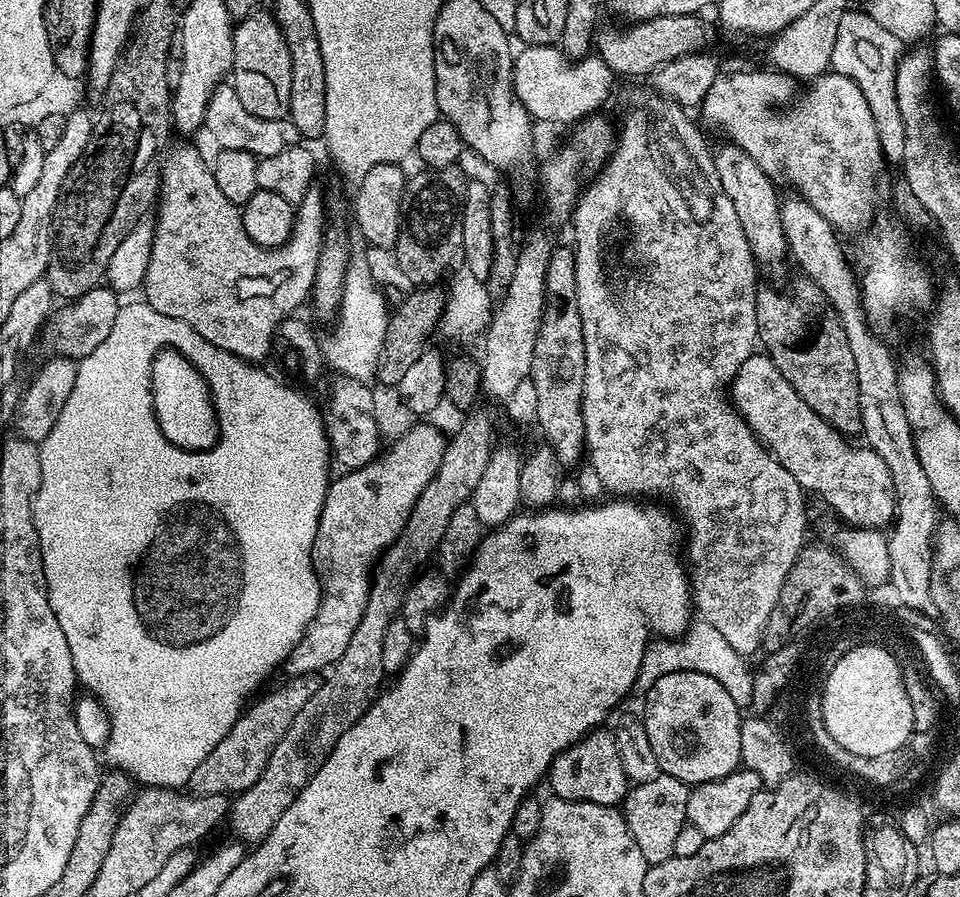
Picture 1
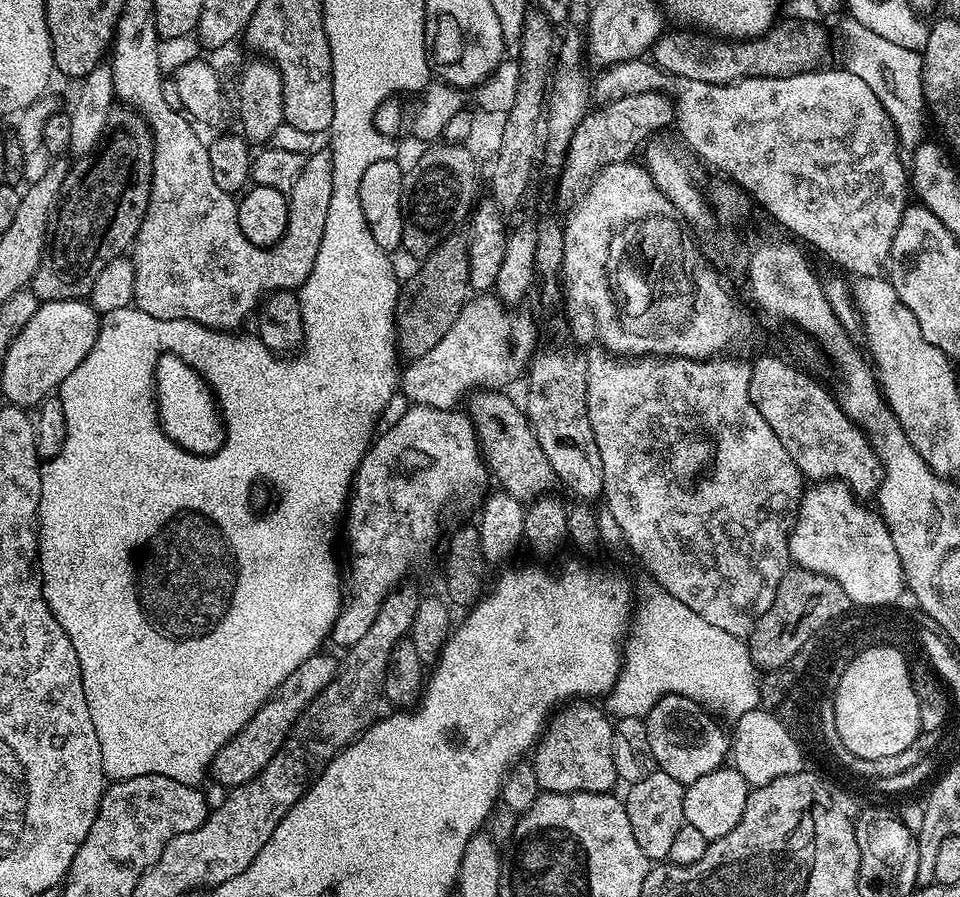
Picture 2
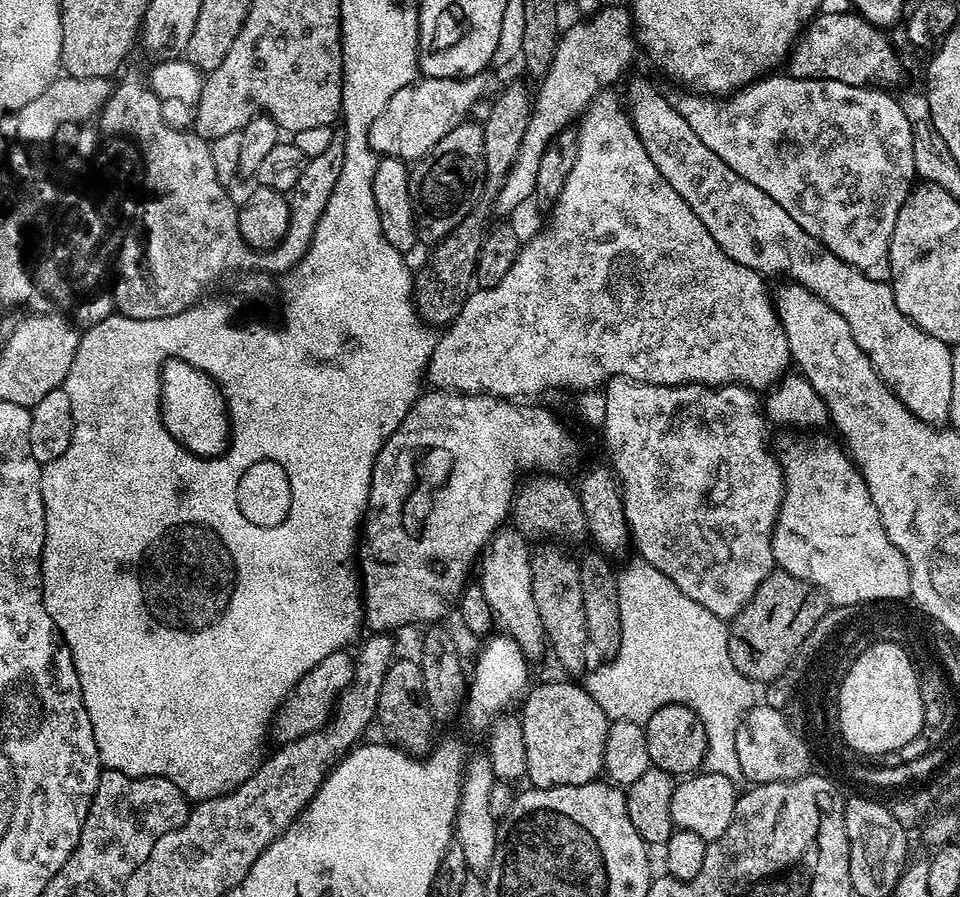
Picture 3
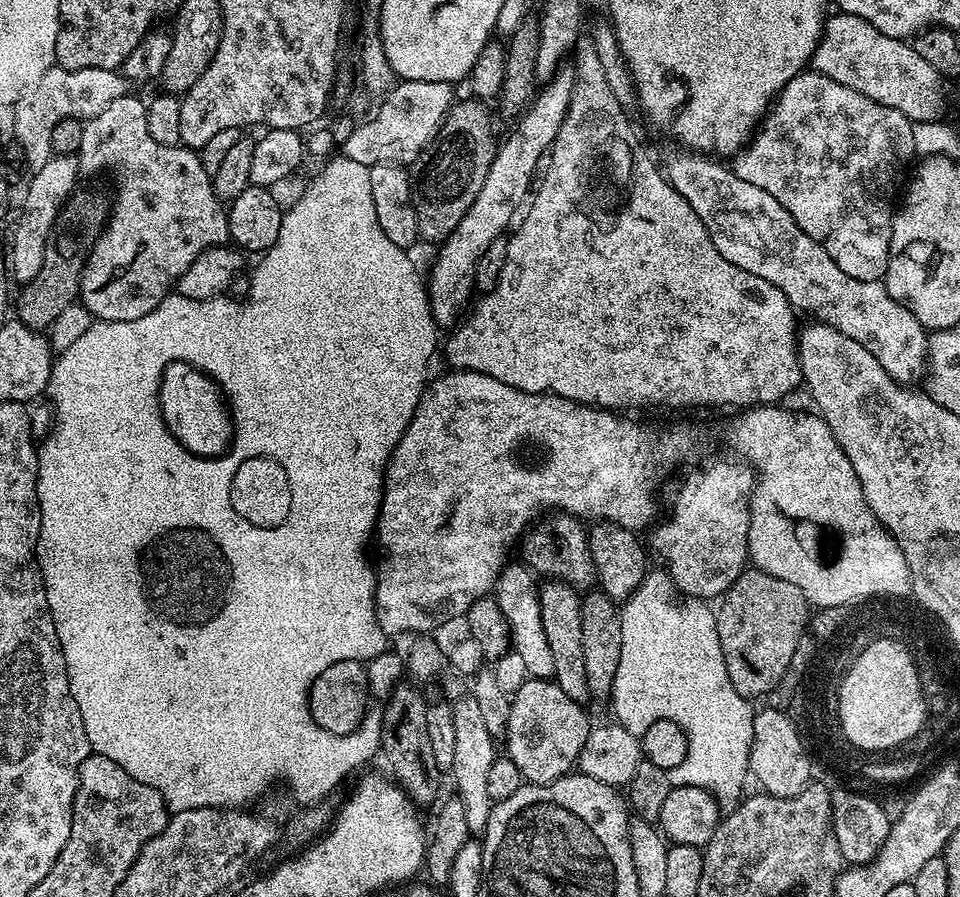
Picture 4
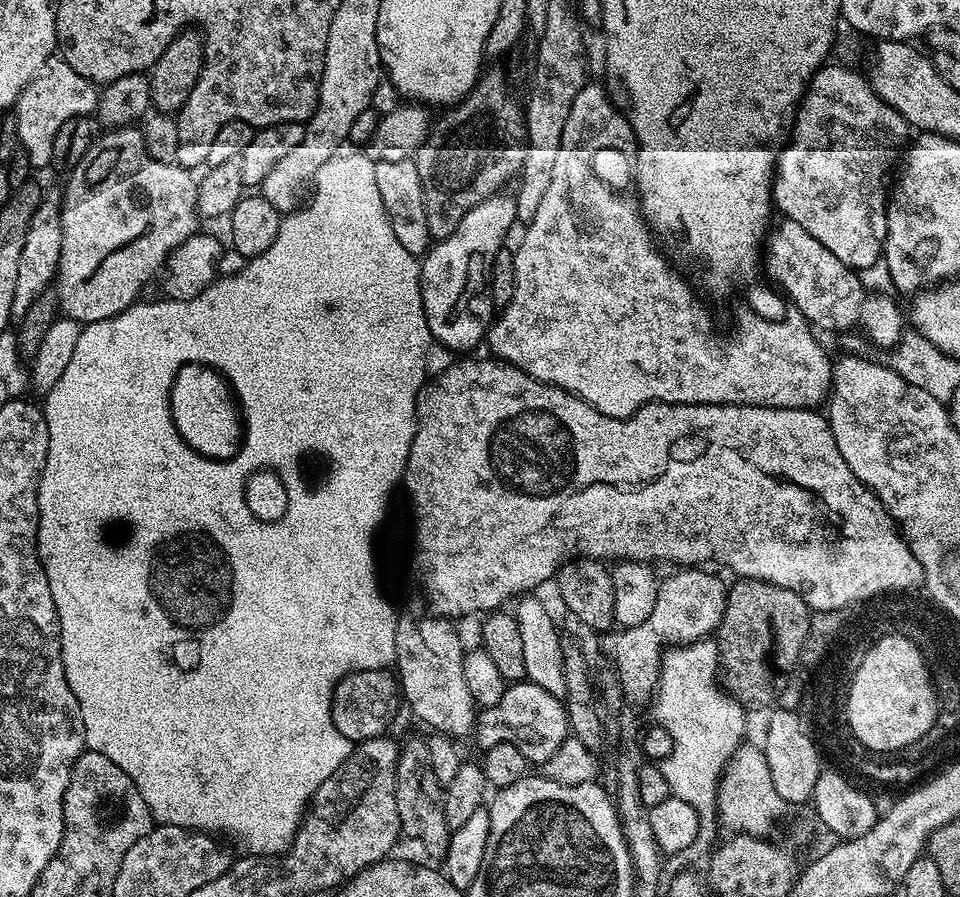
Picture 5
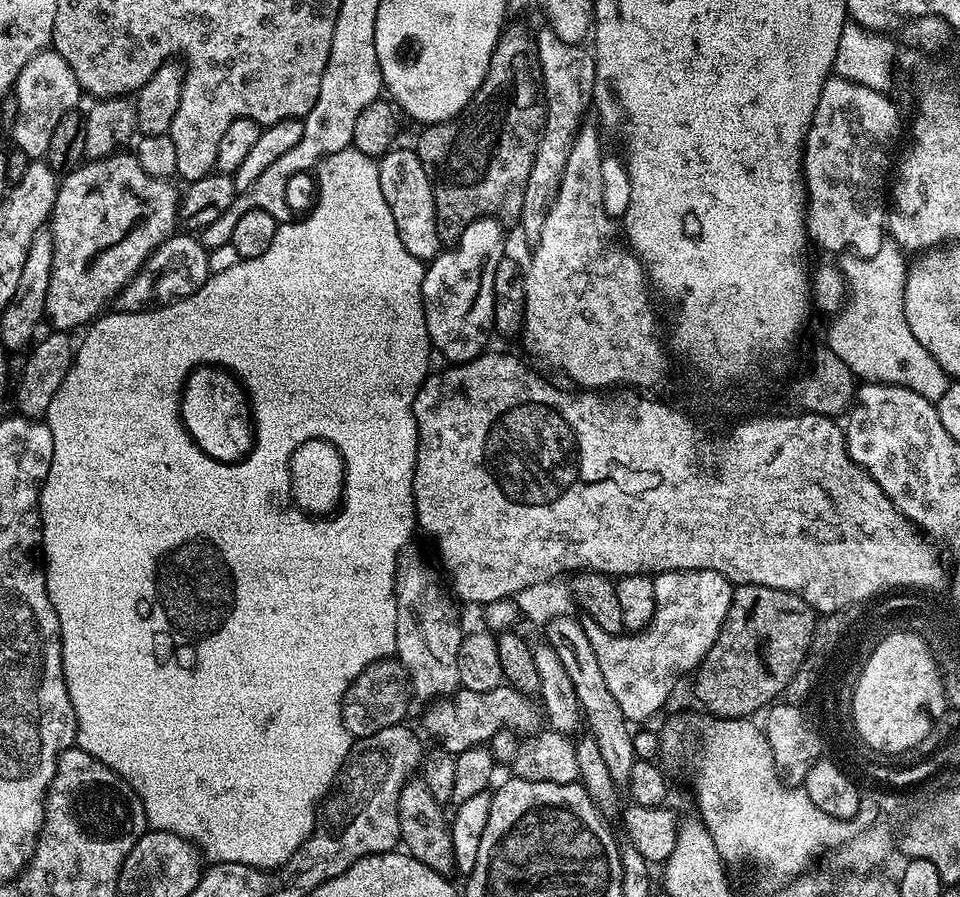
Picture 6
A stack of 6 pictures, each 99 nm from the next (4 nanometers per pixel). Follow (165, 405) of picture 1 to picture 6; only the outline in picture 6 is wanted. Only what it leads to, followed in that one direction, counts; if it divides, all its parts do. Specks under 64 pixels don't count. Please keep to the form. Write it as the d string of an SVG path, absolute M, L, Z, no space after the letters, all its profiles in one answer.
M219 366L193 368L182 385L180 419L192 440L207 456L223 464L244 459L254 447L254 417L245 389L231 371Z

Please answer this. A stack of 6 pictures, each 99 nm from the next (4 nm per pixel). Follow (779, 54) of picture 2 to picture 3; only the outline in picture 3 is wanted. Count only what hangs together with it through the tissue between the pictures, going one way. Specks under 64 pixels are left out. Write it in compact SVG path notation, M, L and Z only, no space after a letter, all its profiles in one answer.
M855 11L824 12L812 17L800 33L786 68L795 80L833 80L850 86L892 86L900 80L900 60L880 28Z

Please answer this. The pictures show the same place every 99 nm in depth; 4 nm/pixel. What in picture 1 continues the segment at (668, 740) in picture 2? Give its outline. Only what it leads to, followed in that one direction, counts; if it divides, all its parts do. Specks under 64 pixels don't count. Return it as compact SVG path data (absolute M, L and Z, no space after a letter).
M674 672L662 674L646 691L642 719L654 758L658 758L661 773L678 778L689 786L705 784L718 778L726 778L741 767L742 761L742 708L731 698L729 691L715 678L698 672Z

